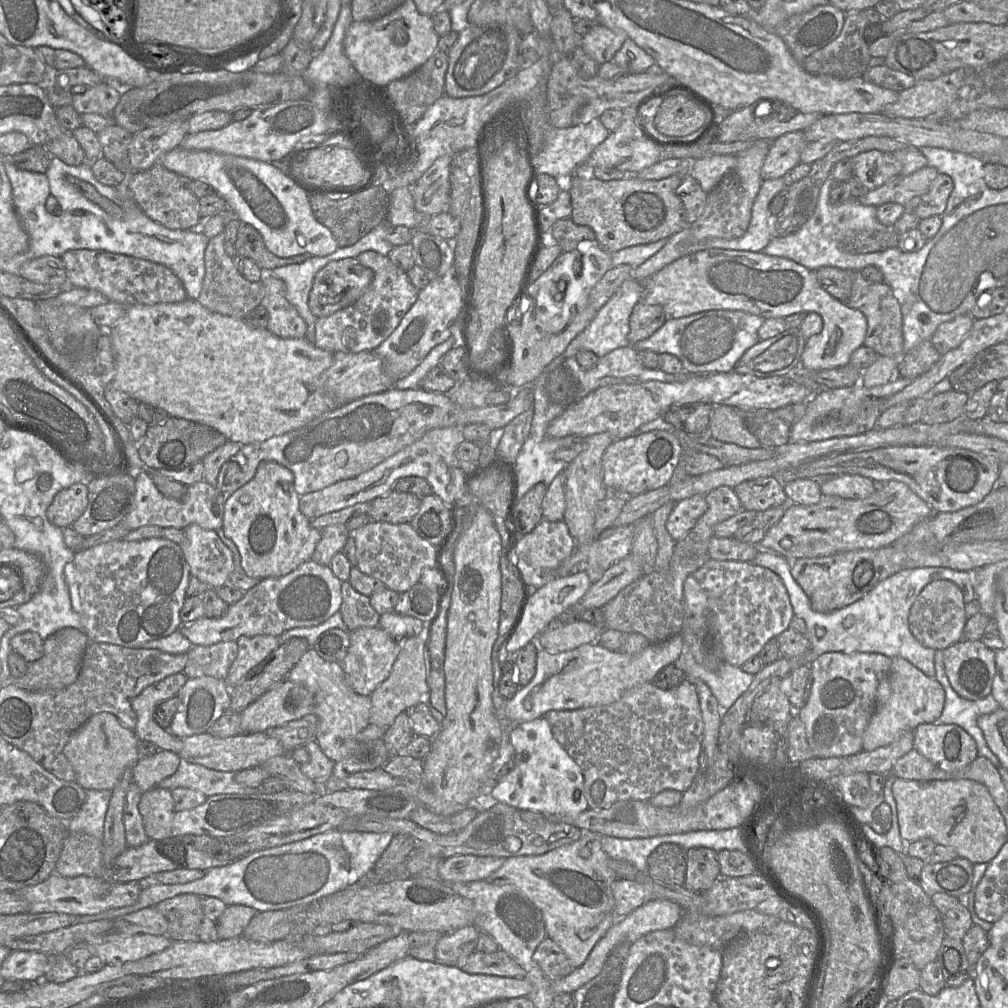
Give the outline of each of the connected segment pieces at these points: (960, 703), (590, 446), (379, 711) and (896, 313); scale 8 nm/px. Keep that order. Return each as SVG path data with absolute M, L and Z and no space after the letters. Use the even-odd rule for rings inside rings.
M936 650L934 678L942 685L945 691L945 704L937 723L956 724L966 730L975 740L978 754L991 761L997 768L1001 765L1000 760L989 748L977 720L984 714L989 714L998 709L999 703L988 695L978 700L968 700L956 693L952 688L943 663L943 650Z
M606 432L585 438L584 450L565 469L566 509L563 521L566 523L569 533L577 546L590 543L597 536L594 522L598 504L609 496L610 491L603 481L602 456L613 441L613 437Z
M423 622L423 630L417 636L409 637L400 644L400 652L389 676L371 693L369 722L387 728L402 712L425 699L429 690L430 658L427 650L428 624Z
M849 271L852 279L852 290L845 304L864 314L867 320L867 331L864 345L873 349L878 355L900 358L904 353L903 322L898 300L892 289L884 281L874 283L866 280L860 271Z

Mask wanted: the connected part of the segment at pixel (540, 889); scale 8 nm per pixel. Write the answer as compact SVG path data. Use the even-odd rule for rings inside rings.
M588 830L577 841L544 854L506 858L503 865L488 877L493 884L515 886L539 910L547 937L563 950L573 969L585 962L599 939L618 920L614 912L615 899L611 888L617 876L609 866L611 858L602 849L601 837L601 834Z

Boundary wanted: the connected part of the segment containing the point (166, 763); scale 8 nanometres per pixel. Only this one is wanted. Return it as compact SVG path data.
M159 749L154 755L137 761L132 767L132 781L145 792L157 787L162 780L173 775L179 763L178 754Z

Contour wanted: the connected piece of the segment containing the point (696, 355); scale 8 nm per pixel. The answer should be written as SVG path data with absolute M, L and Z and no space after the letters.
M709 310L687 317L667 319L650 337L632 345L637 351L651 350L677 357L691 374L727 373L734 370L743 354L760 341L758 329L765 319L737 310Z

